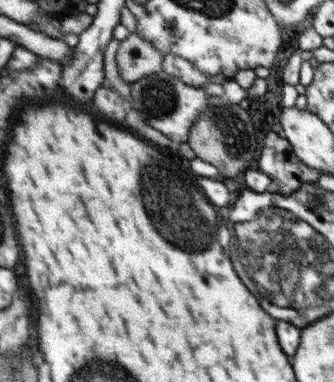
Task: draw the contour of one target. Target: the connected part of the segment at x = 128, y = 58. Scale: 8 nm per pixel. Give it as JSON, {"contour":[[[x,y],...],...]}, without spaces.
{"contour":[[[131,32],[119,42],[114,58],[121,79],[132,83],[143,76],[159,73],[163,64],[162,56],[149,42]]]}

